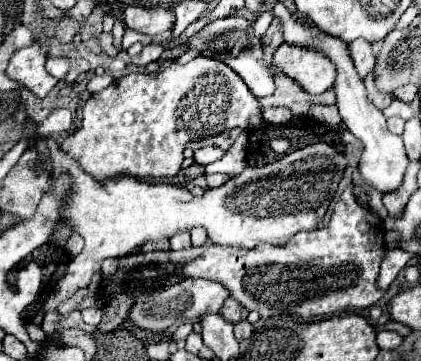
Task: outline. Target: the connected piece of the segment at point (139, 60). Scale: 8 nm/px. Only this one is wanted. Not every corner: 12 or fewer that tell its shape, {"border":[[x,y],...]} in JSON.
{"border":[[159,43],[143,47],[131,61],[135,65],[147,65],[159,61],[165,47]]}

